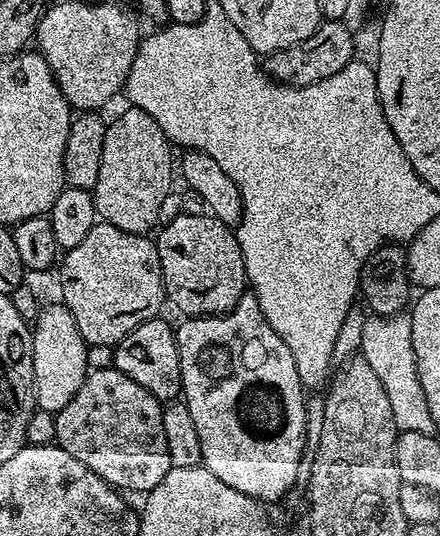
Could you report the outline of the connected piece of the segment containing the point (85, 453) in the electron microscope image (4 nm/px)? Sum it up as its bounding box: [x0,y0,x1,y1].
[54,366,173,493]

